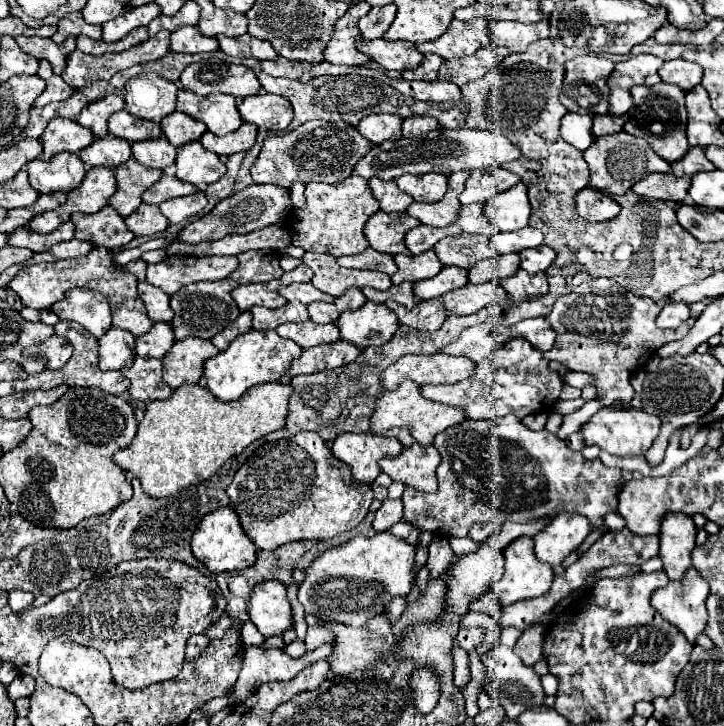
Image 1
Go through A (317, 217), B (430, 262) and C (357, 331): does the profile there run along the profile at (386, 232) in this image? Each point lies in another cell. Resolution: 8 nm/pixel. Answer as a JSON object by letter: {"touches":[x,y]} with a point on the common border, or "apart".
{"A":{"touches":[365,225]},"B":{"touches":[401,253]},"C":"apart"}

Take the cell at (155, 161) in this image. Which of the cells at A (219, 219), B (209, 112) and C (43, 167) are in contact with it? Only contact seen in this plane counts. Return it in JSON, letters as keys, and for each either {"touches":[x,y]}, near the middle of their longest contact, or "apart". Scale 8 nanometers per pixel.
{"A":"apart","B":"apart","C":"apart"}

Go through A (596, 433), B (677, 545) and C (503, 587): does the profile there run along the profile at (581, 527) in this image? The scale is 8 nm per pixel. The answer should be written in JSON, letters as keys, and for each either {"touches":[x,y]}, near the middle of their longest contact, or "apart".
{"A":"apart","B":"apart","C":{"touches":[538,558]}}

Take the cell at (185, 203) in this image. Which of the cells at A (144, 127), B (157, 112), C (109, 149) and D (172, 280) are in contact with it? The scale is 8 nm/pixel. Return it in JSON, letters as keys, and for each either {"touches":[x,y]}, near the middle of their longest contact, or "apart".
{"A":"apart","B":"apart","C":"apart","D":"apart"}

